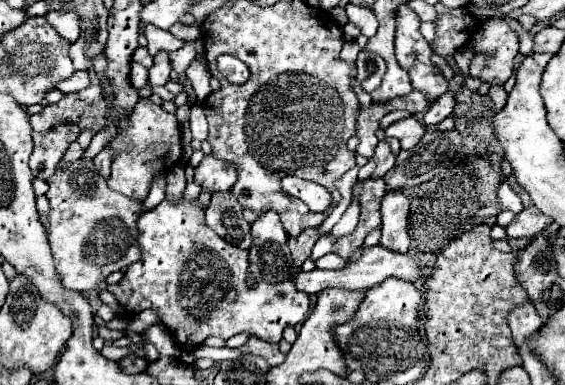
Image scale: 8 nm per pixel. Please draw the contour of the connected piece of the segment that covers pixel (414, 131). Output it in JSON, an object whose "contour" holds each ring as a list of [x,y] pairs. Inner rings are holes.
{"contour":[[[414,117],[400,119],[384,129],[386,137],[396,137],[400,141],[402,149],[412,149],[422,139],[424,131],[426,131],[426,127],[422,123],[418,123]]]}

